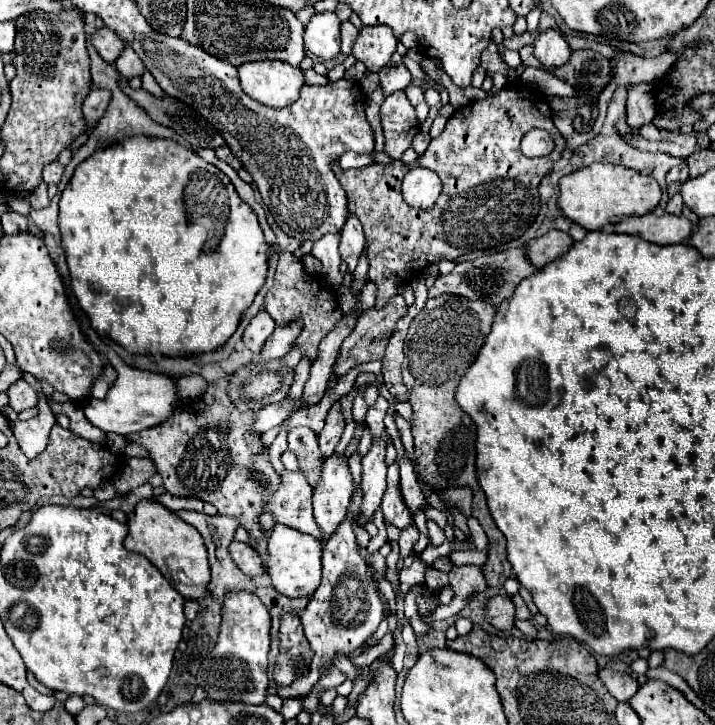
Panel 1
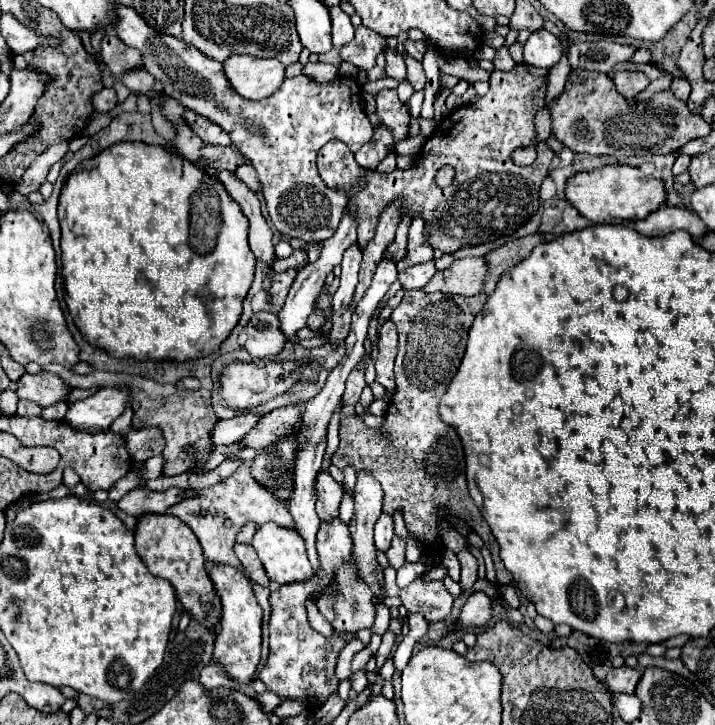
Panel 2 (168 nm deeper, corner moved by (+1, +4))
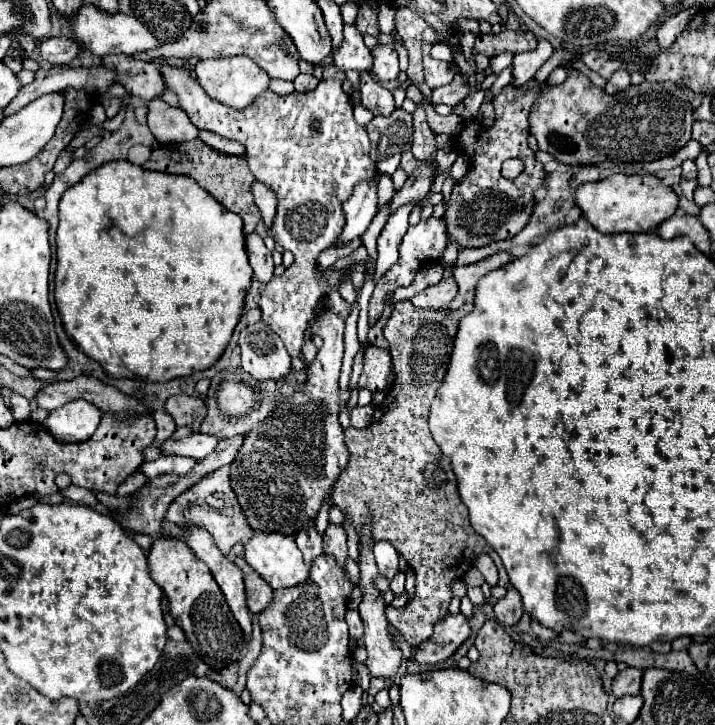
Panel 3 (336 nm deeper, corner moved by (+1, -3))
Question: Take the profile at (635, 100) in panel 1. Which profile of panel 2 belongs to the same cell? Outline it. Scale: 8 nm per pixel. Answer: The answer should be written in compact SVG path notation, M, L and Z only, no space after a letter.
M617 72L613 76L613 82L615 82L621 96L633 98L635 94L639 94L641 90L647 88L649 78L643 72Z

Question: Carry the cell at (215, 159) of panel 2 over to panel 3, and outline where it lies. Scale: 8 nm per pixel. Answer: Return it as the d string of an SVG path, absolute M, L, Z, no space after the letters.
M193 139L193 141L185 141L185 143L167 143L167 145L155 143L155 147L151 151L151 157L143 165L143 169L163 171L163 173L171 173L171 175L193 177L221 205L225 205L225 209L237 213L243 219L243 231L247 235L253 233L255 227L257 227L257 223L261 221L261 213L255 207L253 195L251 195L251 183L255 181L255 177L249 171L249 165L245 163L245 157L225 155L221 151L215 151L213 147L209 147L207 143L203 143L201 139Z

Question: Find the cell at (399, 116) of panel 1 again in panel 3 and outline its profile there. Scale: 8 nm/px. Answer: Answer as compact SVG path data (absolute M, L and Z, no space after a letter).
M369 73L359 75L359 95L359 103L373 115L391 115L395 109L391 91L385 89L381 83L373 81Z

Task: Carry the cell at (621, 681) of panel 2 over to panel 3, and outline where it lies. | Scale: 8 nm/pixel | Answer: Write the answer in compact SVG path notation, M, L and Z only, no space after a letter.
M627 667L625 671L619 671L617 677L613 679L613 695L621 697L621 695L637 695L641 689L641 679L643 679L643 671L635 669L635 667Z

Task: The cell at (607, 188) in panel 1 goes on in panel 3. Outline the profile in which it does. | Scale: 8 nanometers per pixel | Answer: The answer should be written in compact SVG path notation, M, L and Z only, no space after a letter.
M611 175L603 181L581 185L577 189L577 205L601 233L647 233L675 215L679 197L655 175Z

